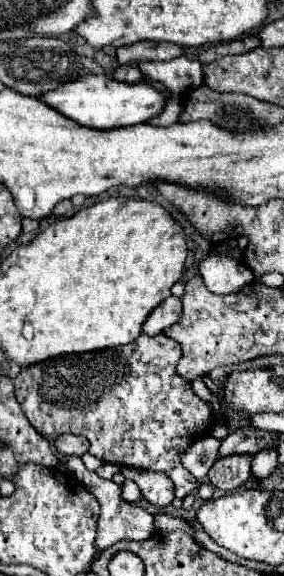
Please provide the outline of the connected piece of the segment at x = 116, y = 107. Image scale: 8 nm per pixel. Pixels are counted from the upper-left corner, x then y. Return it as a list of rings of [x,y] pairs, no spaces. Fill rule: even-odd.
[[[112,75],[80,77],[76,81],[62,83],[54,91],[46,91],[38,99],[50,105],[52,109],[56,109],[60,115],[76,121],[78,125],[86,125],[88,129],[98,129],[98,131],[138,125],[150,117],[156,117],[164,109],[164,97],[158,91],[154,91],[154,87],[144,83],[136,83],[136,85],[120,83],[114,81]]]

